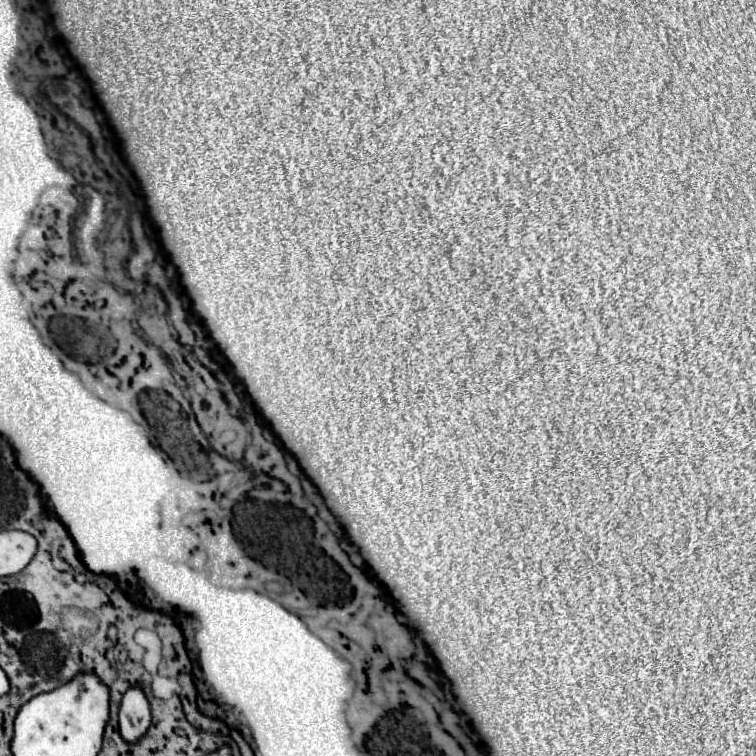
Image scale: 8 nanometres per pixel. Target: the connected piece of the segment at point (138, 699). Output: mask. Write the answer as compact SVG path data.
M131 686L121 700L119 730L127 742L139 740L151 724L151 706L141 686Z

